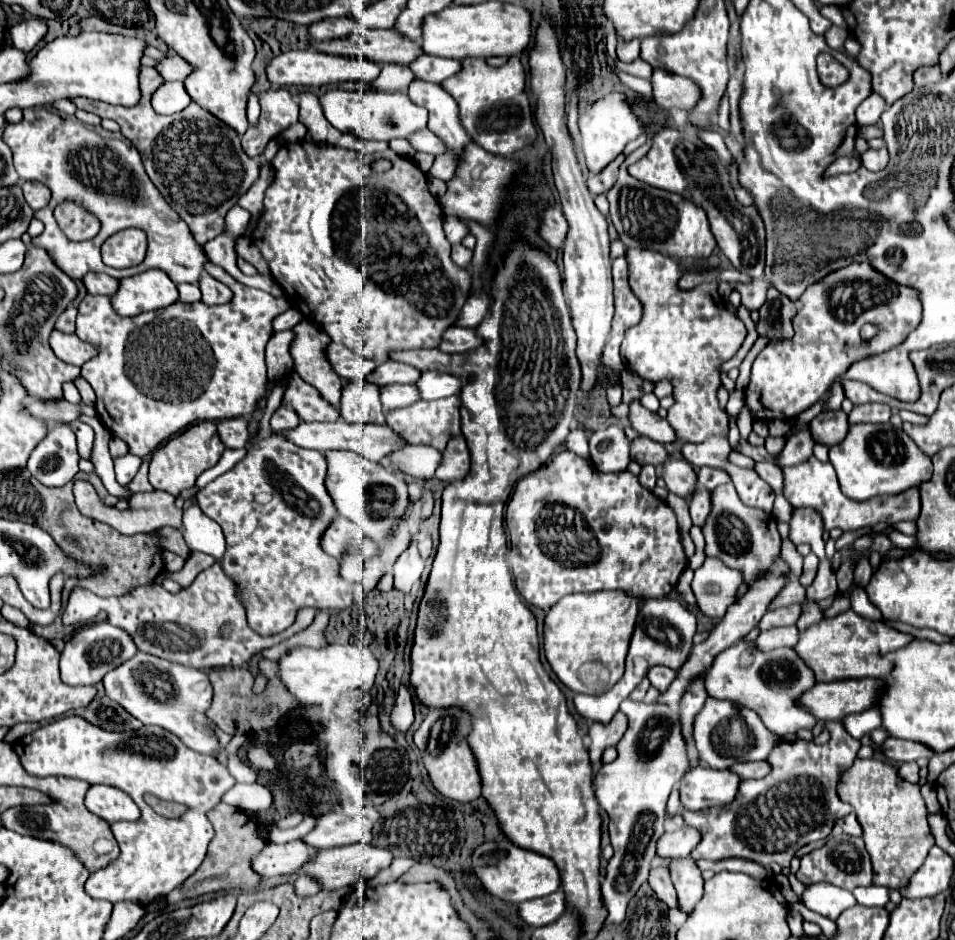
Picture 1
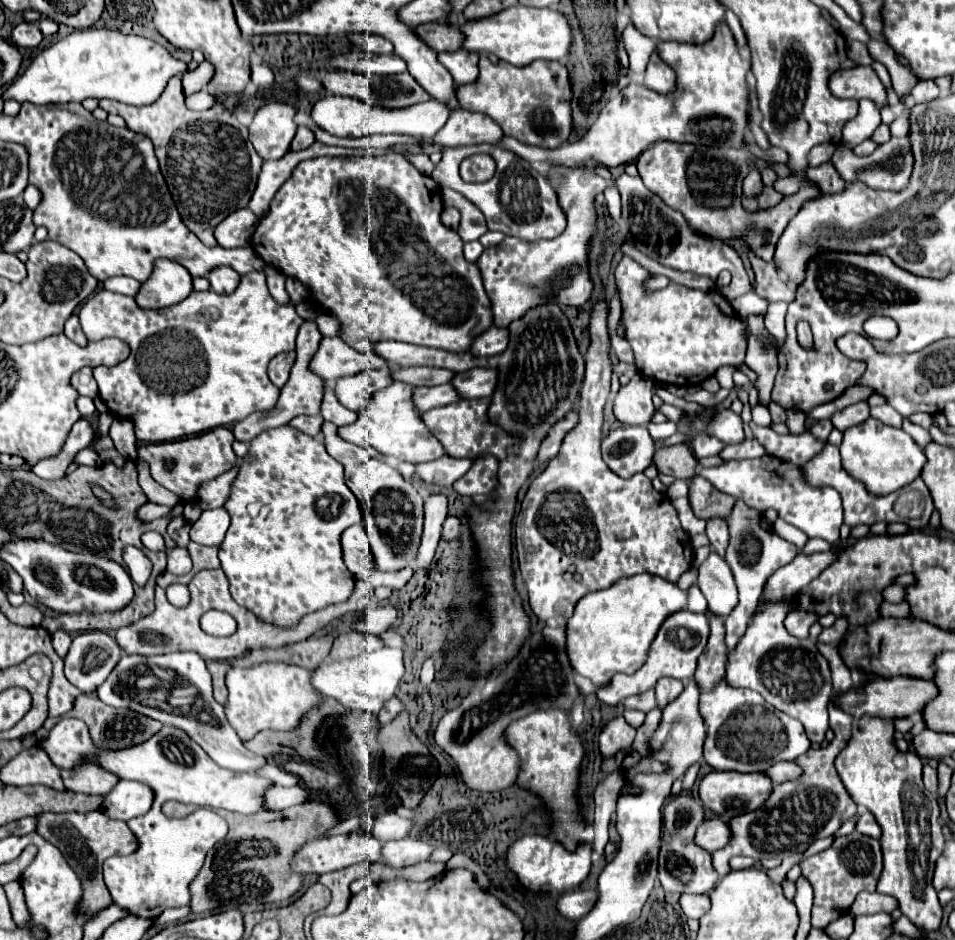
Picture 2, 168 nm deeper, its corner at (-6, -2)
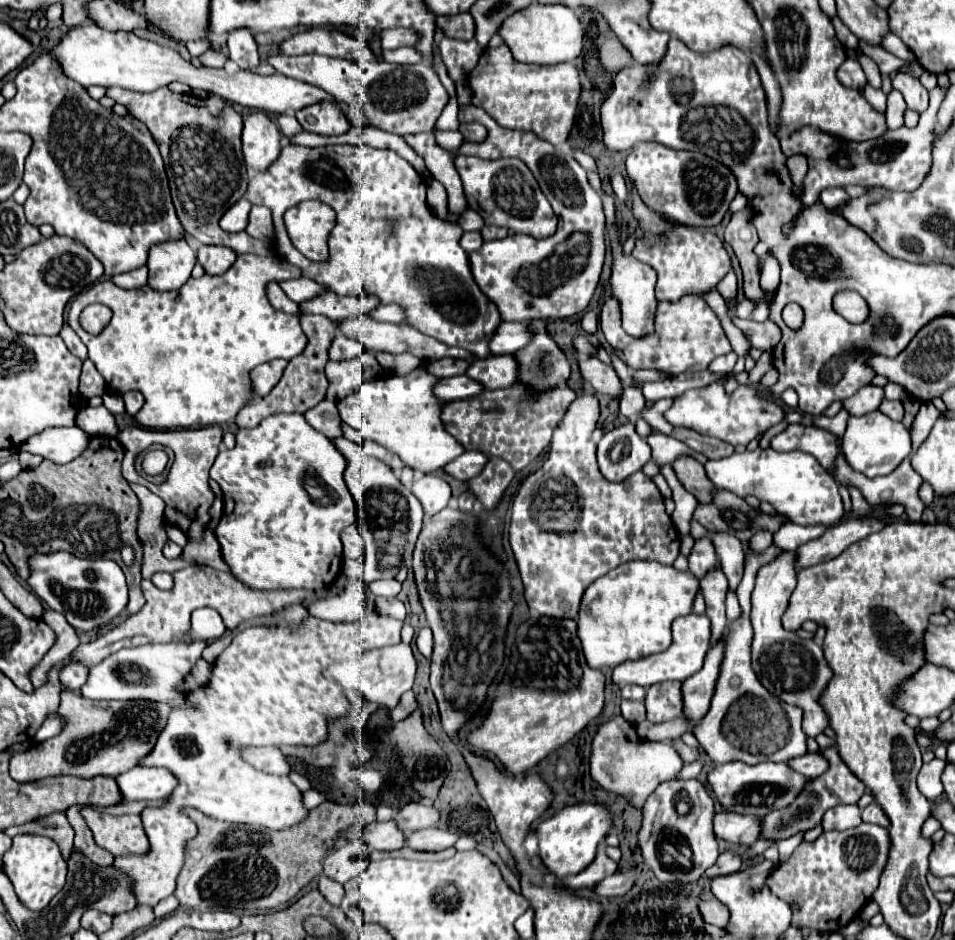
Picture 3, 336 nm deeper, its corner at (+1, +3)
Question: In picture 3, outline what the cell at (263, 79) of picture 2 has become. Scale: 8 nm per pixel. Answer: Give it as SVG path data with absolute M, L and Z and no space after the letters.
M249 29L231 31L227 37L227 47L229 47L229 59L235 61L239 67L257 67L259 65L257 45L255 45L255 39Z

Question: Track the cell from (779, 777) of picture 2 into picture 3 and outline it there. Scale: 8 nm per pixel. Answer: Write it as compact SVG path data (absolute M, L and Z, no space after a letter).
M805 753L805 755L797 757L797 759L791 759L789 767L793 771L813 779L813 777L819 777L819 775L823 775L827 771L827 761L817 753Z

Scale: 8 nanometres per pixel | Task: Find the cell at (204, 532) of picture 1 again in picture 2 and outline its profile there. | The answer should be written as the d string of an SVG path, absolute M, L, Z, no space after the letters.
M224 508L204 510L190 528L190 540L204 546L220 546L230 526L230 514Z

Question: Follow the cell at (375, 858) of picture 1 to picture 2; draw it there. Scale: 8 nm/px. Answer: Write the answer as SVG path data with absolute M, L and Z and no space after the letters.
M396 840L396 842L386 842L384 844L384 860L386 864L394 866L394 868L402 868L402 866L410 866L410 864L418 864L418 862L426 862L432 854L434 846L422 840Z

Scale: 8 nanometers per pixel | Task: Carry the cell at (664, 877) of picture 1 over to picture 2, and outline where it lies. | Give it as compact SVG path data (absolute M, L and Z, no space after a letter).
M682 894L680 896L680 904L682 904L682 910L688 918L692 920L700 920L708 910L710 910L710 898L708 894Z

